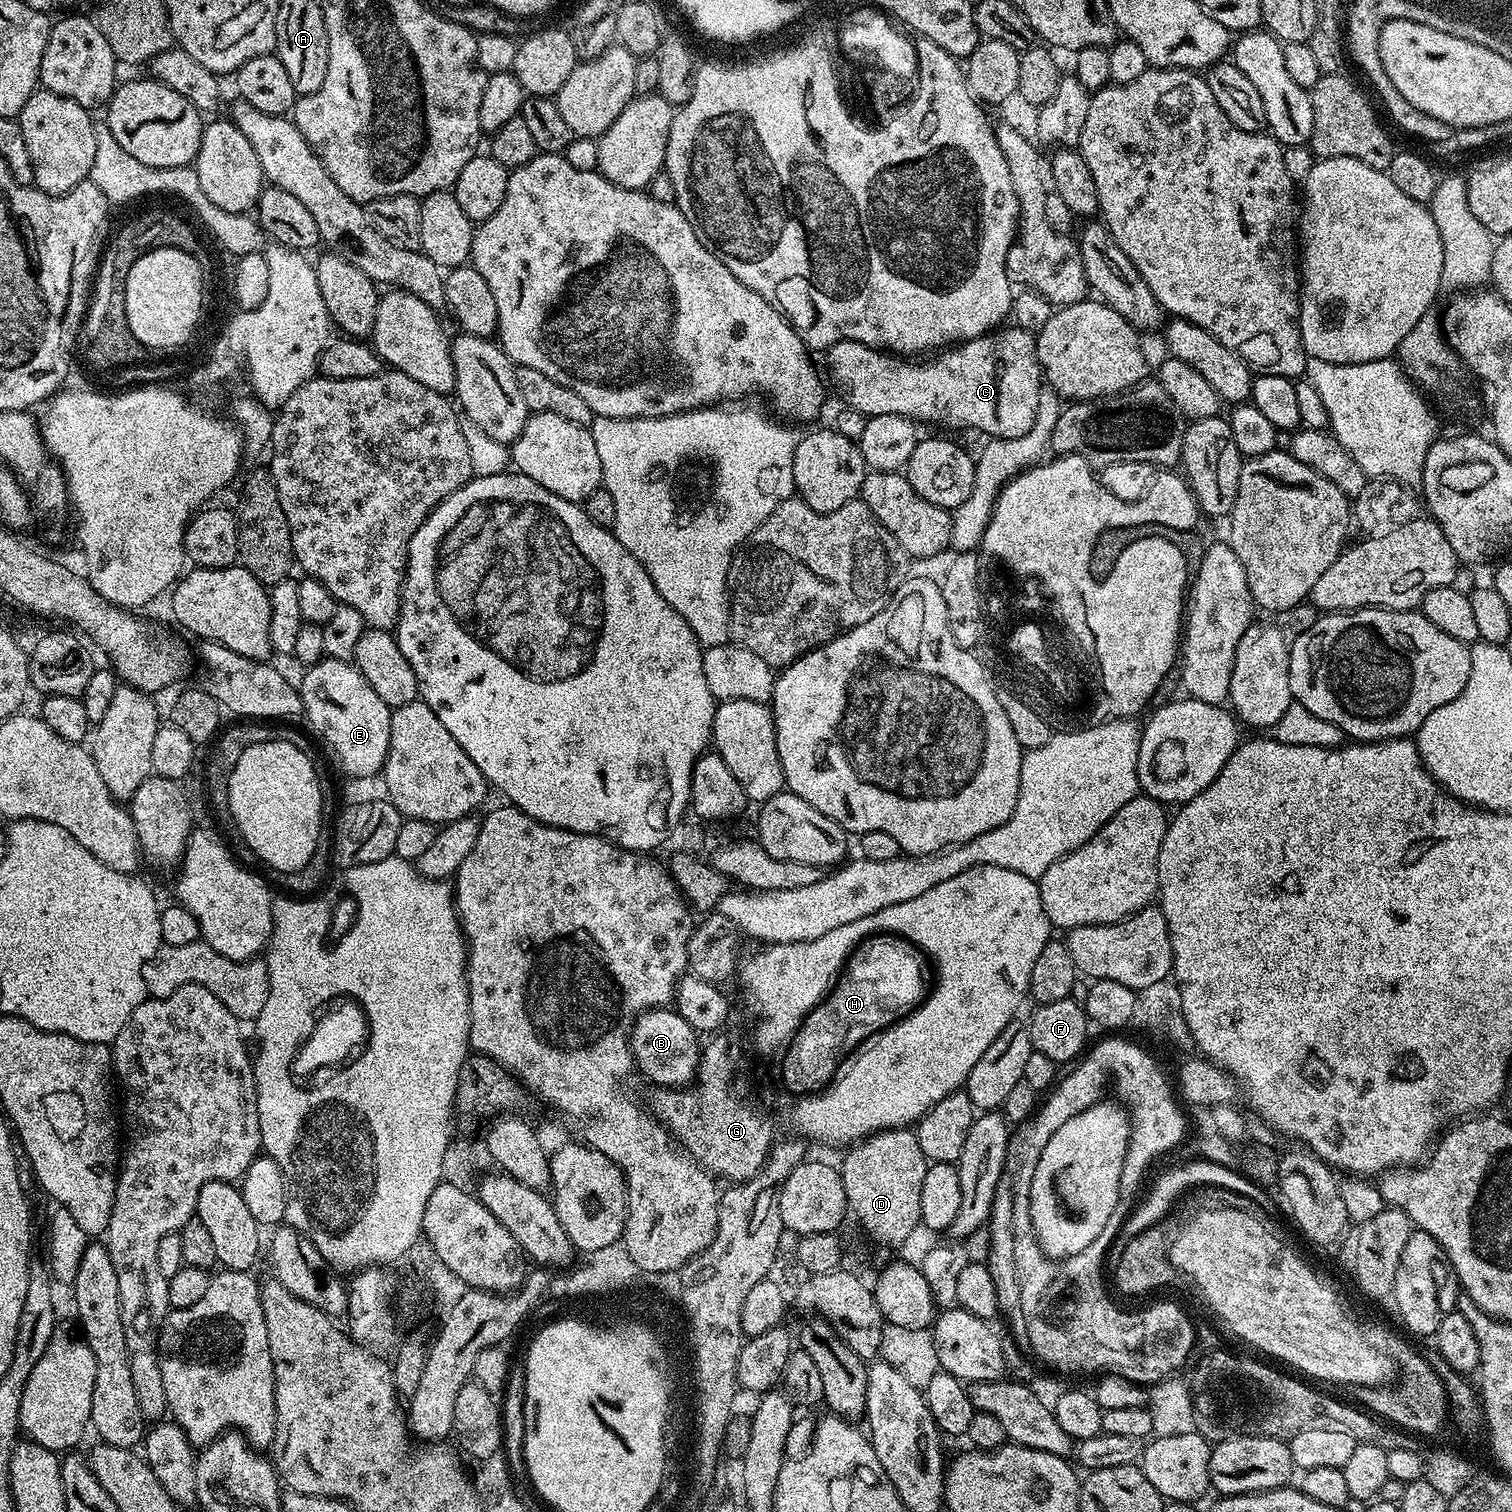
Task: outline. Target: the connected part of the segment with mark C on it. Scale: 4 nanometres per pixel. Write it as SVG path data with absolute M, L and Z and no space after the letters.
M1001 327L999 330L949 347L937 355L940 356L937 360L928 360L925 364L907 364L904 361L907 359L899 355L849 340L829 346L826 356L826 376L830 381L831 391L833 388L840 395L839 403L843 407L858 410L863 416L902 414L921 425L945 424L948 428L981 428L986 434L985 437L998 440L1013 440L1026 434L1026 430L1034 426L1034 414L1038 411L1038 394L1042 387L1042 373L1036 353L1036 337L1024 328Z

